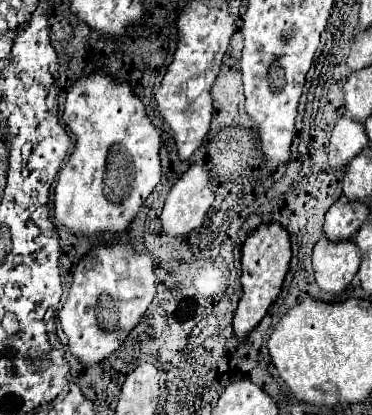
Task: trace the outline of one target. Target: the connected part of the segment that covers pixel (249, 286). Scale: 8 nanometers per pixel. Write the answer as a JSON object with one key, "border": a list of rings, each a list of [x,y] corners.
{"border":[[[268,223],[256,227],[246,241],[242,243],[242,297],[238,301],[238,309],[234,313],[234,331],[238,337],[246,337],[266,315],[268,307],[280,293],[282,281],[288,273],[290,265],[290,239],[288,231],[280,223]]]}

